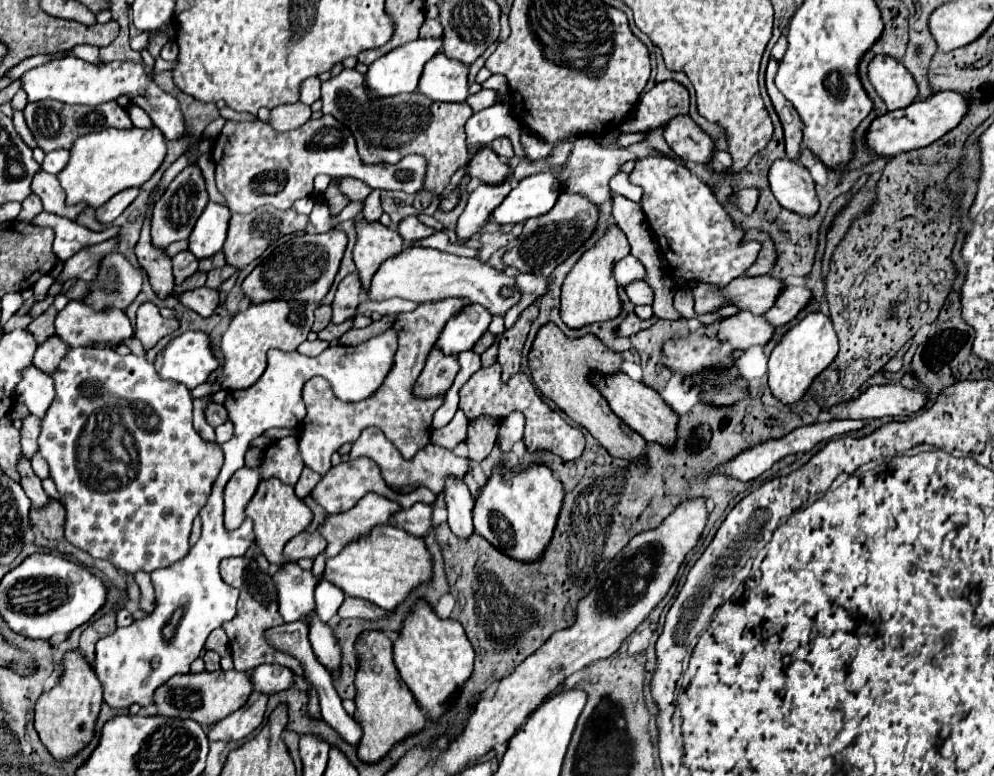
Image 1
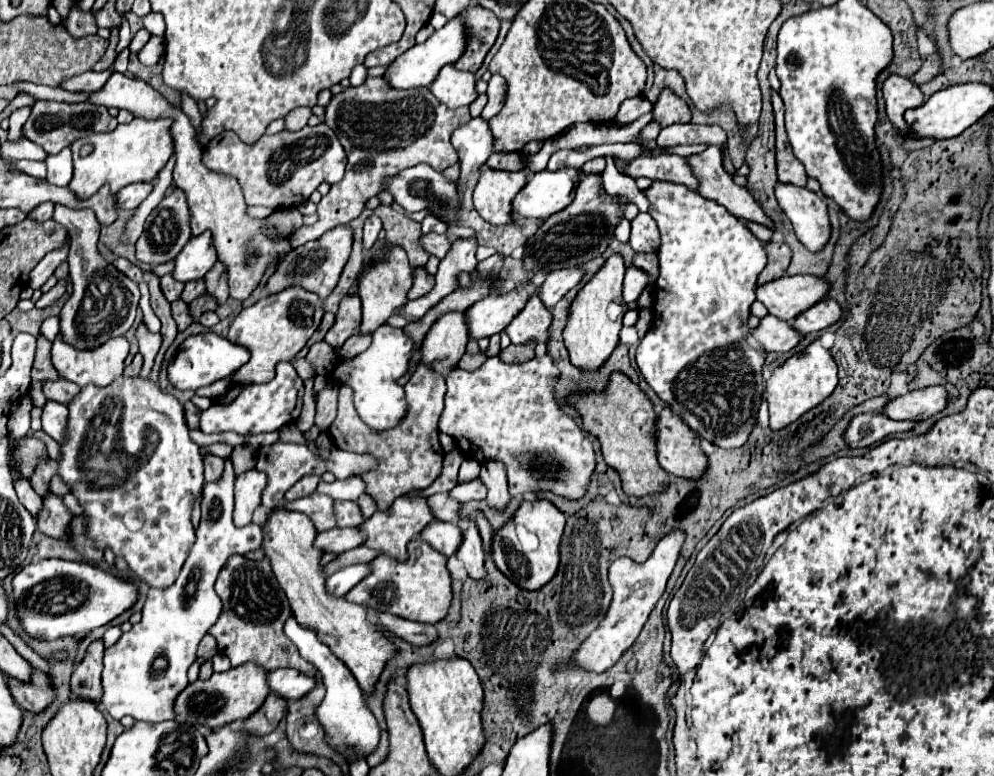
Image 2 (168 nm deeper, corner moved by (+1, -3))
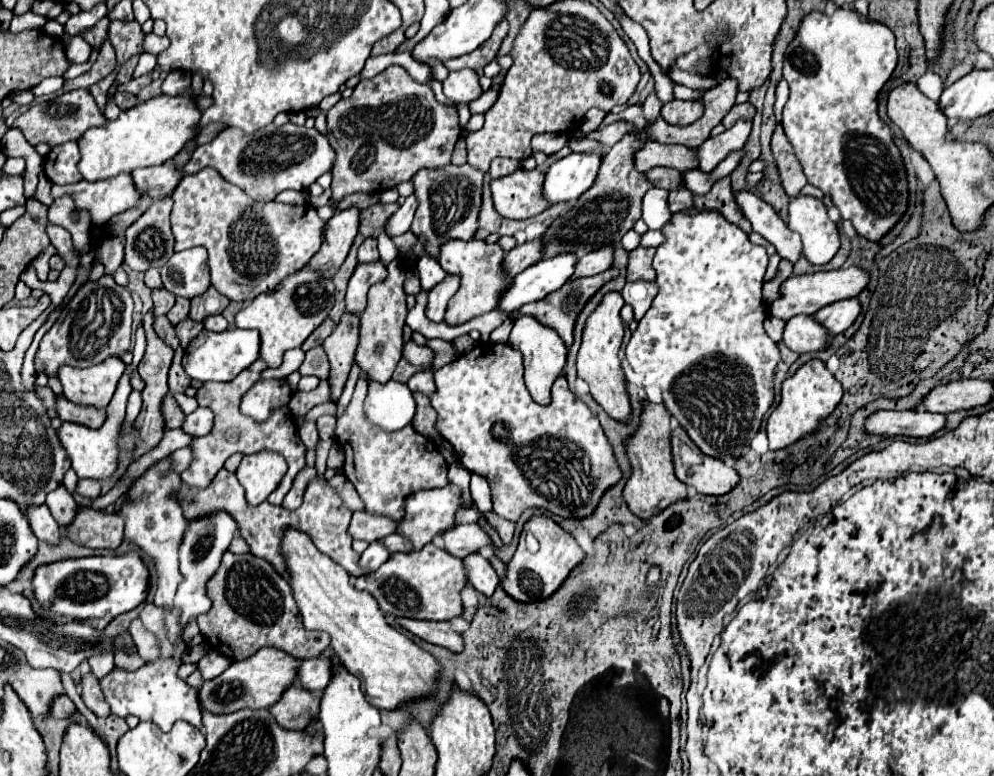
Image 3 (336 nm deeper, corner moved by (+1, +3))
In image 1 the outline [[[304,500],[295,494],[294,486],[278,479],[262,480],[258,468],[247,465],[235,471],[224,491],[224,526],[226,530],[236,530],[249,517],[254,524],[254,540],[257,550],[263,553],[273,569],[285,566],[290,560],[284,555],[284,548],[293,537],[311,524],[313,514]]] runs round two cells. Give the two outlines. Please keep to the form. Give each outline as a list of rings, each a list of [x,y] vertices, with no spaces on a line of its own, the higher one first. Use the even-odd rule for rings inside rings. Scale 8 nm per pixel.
[[[247,465],[235,471],[224,491],[224,526],[226,530],[236,530],[246,520],[246,508],[261,482],[258,468]]]
[[[261,479],[255,495],[246,508],[246,517],[249,517],[254,524],[257,550],[264,554],[273,569],[281,568],[290,562],[284,555],[286,544],[297,534],[304,532],[313,520],[311,509],[303,501],[295,494],[294,486],[284,484],[278,479]]]

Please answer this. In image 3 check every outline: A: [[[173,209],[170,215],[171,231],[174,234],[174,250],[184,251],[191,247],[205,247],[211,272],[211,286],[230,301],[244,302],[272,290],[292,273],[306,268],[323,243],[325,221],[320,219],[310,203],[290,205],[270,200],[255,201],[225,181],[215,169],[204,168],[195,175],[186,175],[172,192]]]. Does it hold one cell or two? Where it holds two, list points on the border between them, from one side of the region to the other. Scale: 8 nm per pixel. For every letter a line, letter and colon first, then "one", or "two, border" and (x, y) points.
A: one

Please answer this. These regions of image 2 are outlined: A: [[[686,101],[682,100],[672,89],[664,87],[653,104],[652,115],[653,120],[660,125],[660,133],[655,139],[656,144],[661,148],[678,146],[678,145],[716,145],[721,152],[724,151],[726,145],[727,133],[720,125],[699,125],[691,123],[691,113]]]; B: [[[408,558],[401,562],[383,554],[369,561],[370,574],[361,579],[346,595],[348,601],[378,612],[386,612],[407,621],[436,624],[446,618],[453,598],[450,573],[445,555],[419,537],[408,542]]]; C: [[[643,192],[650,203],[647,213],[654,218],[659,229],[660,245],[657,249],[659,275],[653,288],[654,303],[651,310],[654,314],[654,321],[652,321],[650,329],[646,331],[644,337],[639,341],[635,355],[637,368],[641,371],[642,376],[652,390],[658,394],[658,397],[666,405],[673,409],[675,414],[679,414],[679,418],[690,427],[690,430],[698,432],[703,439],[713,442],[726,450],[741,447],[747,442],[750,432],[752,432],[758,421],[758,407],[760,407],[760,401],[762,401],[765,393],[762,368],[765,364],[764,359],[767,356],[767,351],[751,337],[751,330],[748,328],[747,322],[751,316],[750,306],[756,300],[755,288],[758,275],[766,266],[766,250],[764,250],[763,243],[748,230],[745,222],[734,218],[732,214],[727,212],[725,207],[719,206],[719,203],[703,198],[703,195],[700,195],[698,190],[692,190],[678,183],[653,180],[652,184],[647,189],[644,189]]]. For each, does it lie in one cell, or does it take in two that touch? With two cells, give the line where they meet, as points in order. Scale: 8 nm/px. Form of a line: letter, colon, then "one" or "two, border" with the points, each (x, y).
A: two, border (690, 123), (677, 122), (661, 128)
B: one
C: one

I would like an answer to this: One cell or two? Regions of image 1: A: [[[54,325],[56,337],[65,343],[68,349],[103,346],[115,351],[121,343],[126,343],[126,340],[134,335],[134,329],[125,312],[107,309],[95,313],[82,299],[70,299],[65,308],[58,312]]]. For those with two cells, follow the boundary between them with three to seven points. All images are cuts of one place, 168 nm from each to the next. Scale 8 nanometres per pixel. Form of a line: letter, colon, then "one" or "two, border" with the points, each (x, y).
A: one

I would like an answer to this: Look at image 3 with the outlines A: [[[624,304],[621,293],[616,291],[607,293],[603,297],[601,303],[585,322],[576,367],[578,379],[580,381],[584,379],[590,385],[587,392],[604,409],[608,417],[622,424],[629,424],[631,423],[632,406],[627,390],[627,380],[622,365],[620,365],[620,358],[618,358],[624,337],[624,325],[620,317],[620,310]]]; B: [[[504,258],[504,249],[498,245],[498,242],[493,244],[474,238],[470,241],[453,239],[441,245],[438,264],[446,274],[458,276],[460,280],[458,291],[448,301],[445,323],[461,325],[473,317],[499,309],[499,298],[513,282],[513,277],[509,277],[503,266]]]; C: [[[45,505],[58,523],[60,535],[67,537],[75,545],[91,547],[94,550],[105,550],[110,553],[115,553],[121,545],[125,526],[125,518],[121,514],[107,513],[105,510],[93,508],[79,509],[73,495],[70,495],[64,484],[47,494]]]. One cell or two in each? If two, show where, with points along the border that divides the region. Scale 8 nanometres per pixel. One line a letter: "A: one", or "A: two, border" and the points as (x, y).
A: one
B: one
C: two, border (79, 509), (74, 514), (73, 520), (66, 527), (66, 536)

